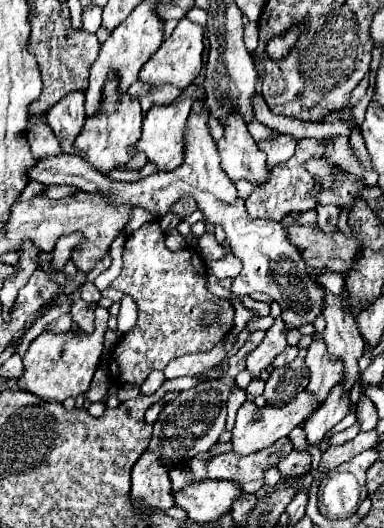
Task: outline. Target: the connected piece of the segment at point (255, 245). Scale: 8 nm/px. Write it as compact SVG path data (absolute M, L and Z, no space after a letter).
M204 103L192 105L192 117L188 119L186 129L186 155L180 169L168 173L154 173L136 183L122 183L98 173L78 155L60 153L60 157L42 157L40 165L32 169L32 181L40 181L44 185L74 185L76 189L86 193L100 193L104 199L110 201L110 205L140 207L156 217L166 215L180 197L194 197L198 209L204 215L204 221L224 227L226 243L230 245L232 255L242 261L242 271L232 283L232 293L250 295L254 291L262 291L270 295L282 305L282 319L286 323L286 329L312 323L324 307L322 289L310 279L310 275L306 275L304 259L300 257L300 253L296 253L296 249L292 249L292 243L288 241L286 231L280 223L248 217L244 199L236 193L236 185L232 183L232 179L226 177L226 173L222 173L216 143L208 133L208 107Z

